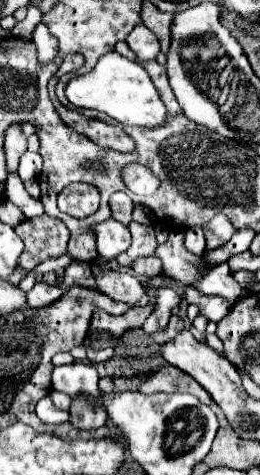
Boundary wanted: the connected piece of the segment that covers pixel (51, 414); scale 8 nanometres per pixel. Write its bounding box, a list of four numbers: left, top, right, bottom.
[35,397,69,424]

